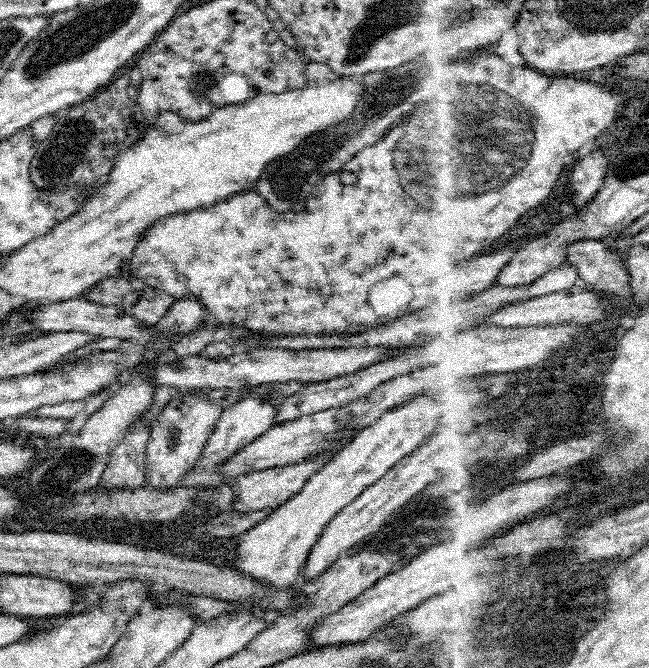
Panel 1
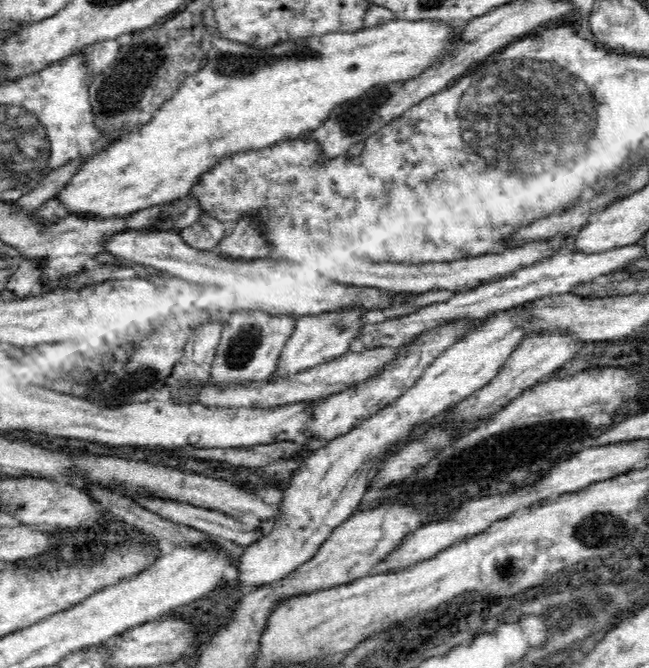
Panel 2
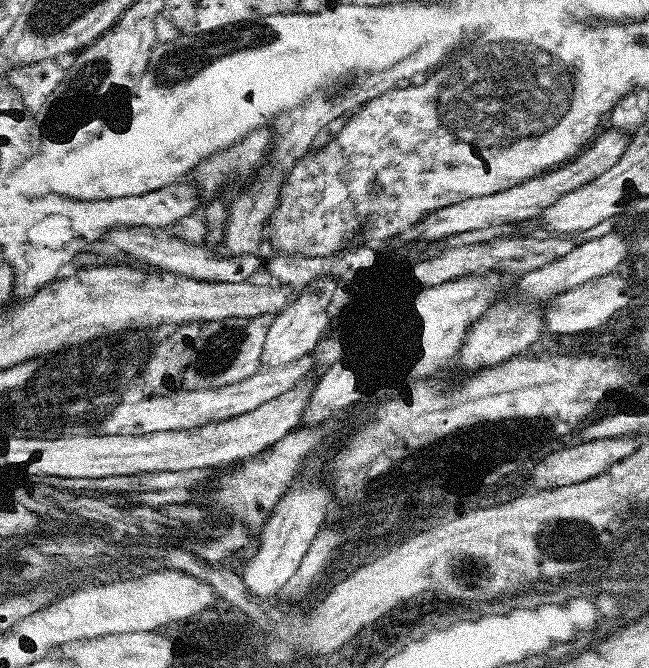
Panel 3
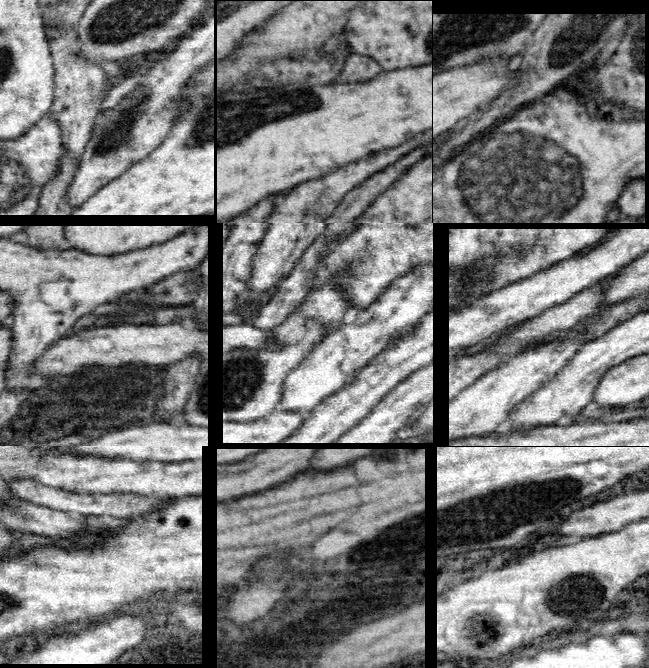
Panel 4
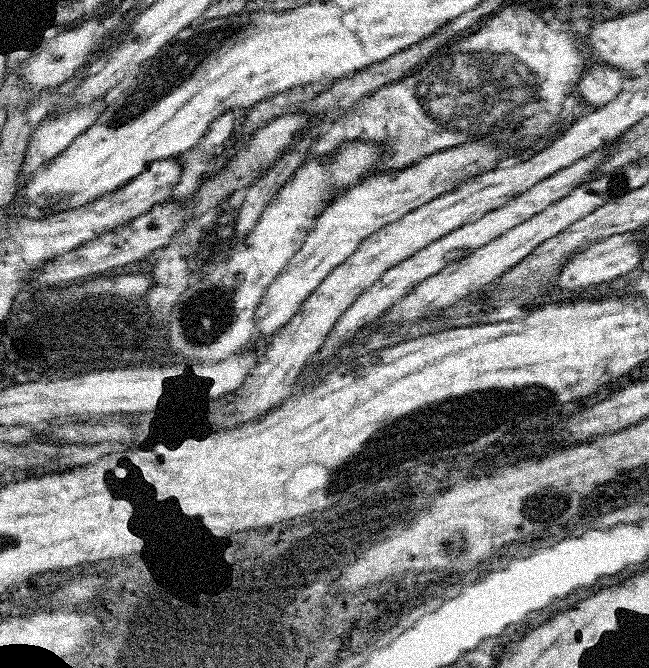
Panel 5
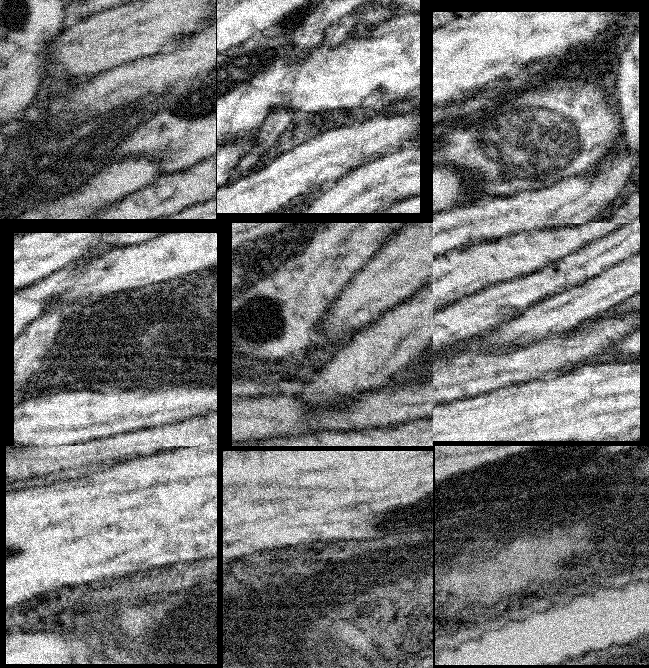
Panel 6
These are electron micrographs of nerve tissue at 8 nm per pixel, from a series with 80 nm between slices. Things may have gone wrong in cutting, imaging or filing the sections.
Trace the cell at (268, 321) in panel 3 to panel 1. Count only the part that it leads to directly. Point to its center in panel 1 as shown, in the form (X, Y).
(177, 442)

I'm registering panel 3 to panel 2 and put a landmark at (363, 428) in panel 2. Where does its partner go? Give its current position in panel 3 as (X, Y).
(340, 422)

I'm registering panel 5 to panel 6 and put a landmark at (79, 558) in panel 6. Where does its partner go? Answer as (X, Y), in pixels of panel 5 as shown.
(62, 545)

